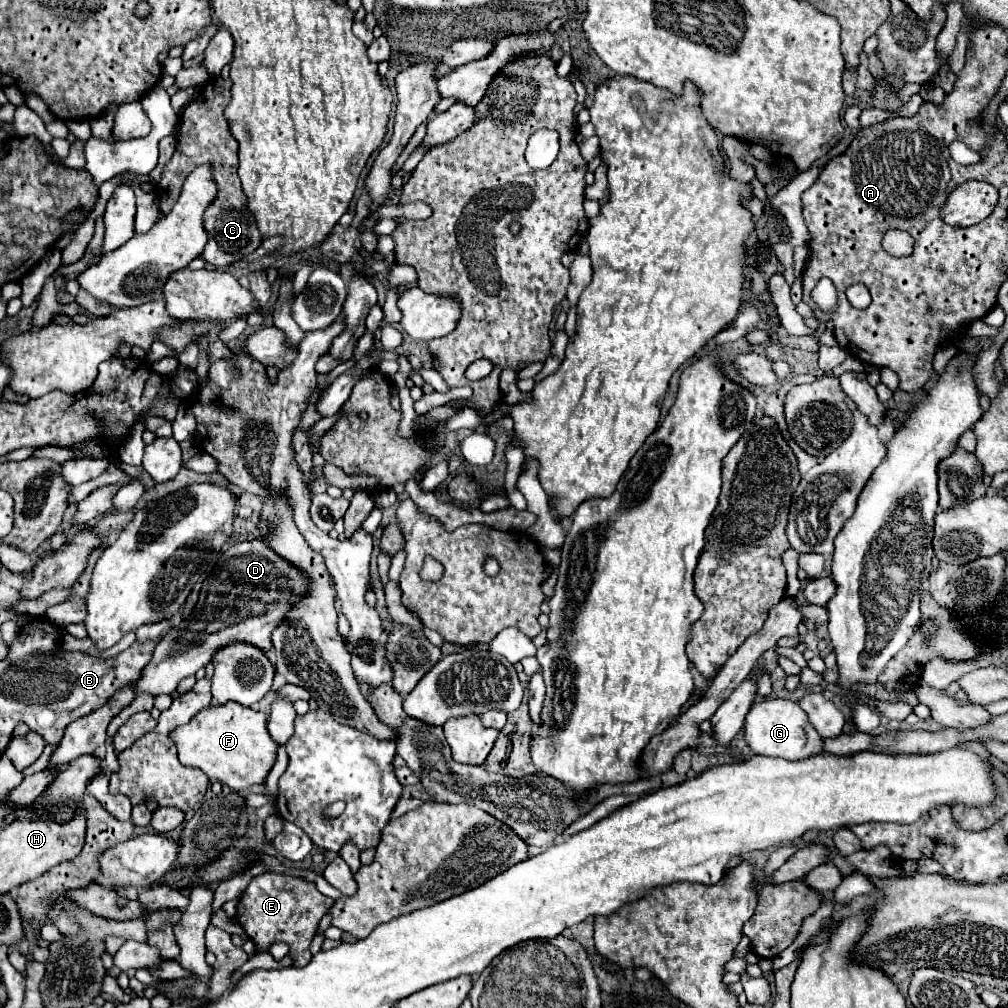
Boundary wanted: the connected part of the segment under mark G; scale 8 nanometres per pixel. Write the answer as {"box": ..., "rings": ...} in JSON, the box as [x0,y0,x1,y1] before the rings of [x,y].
{"box":[745,696,823,760],"rings":[[[767,696],[763,700],[755,700],[755,704],[751,704],[749,708],[749,714],[745,716],[745,742],[753,754],[779,756],[785,760],[801,760],[819,754],[823,738],[809,724],[805,712],[799,708],[797,702]]]}

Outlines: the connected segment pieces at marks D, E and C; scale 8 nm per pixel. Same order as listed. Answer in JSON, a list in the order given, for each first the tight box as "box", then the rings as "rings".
[{"box":[133,538,305,694],"rings":[[[263,538],[233,544],[219,556],[213,572],[203,582],[193,612],[181,620],[179,626],[171,628],[169,634],[163,636],[155,646],[153,658],[143,668],[141,678],[133,682],[135,694],[173,694],[183,678],[195,676],[209,664],[215,650],[235,640],[255,644],[263,652],[273,650],[273,628],[277,628],[277,624],[281,624],[281,620],[289,614],[293,600],[301,600],[301,592],[305,592],[301,572],[297,572],[297,568],[293,568],[293,564],[287,560],[281,560],[277,552],[269,550],[269,544],[265,544]]]},{"box":[237,872,335,966],"rings":[[[263,872],[251,880],[237,904],[237,922],[245,934],[255,942],[257,952],[269,952],[275,942],[289,944],[289,956],[295,966],[305,966],[311,960],[309,944],[317,932],[319,920],[335,904],[333,898],[323,896],[317,886],[305,878]]]},{"box":[155,78,263,266],"rings":[[[211,78],[205,82],[205,86],[197,94],[197,98],[181,114],[175,154],[173,154],[171,162],[163,168],[161,180],[155,188],[161,212],[169,214],[181,192],[181,186],[183,186],[187,174],[191,174],[201,164],[211,166],[213,180],[217,184],[217,196],[213,200],[213,204],[209,204],[209,210],[205,212],[209,240],[207,240],[207,246],[201,256],[205,258],[205,262],[209,262],[213,266],[229,266],[237,260],[243,260],[245,256],[253,254],[263,242],[255,216],[247,210],[247,196],[245,196],[239,176],[237,176],[237,140],[229,132],[227,120],[223,116],[231,98],[233,98],[231,80]]]}]

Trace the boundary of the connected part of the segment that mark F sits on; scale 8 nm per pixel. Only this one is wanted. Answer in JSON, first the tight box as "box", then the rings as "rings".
{"box":[171,702,277,792],"rings":[[[237,702],[203,708],[185,726],[177,726],[171,732],[171,740],[179,750],[181,764],[203,770],[211,782],[227,784],[235,792],[265,782],[277,756],[277,744],[267,732],[265,714]]]}

